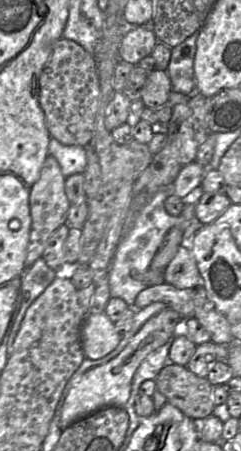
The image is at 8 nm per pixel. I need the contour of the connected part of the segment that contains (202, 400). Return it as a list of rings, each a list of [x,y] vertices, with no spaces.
[[[169,361],[155,382],[157,393],[193,420],[204,420],[215,408],[213,386],[207,378],[198,377],[186,366]]]

